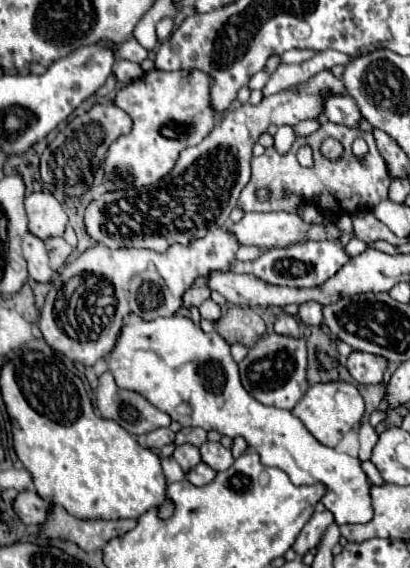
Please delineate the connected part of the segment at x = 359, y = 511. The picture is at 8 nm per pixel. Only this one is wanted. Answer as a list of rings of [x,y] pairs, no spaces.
[[[131,312],[131,316],[123,320],[123,332],[119,334],[119,340],[115,342],[115,348],[109,352],[105,362],[113,372],[119,388],[143,394],[155,408],[169,414],[171,420],[177,420],[181,426],[201,426],[203,430],[217,430],[219,434],[229,438],[243,436],[247,444],[261,456],[263,464],[285,470],[295,486],[325,484],[327,492],[321,502],[325,504],[327,510],[333,512],[337,524],[363,524],[373,518],[369,480],[361,470],[359,458],[341,454],[333,448],[319,444],[319,440],[315,440],[307,432],[303,422],[297,416],[293,416],[291,410],[265,406],[257,402],[251,394],[247,394],[247,390],[241,386],[239,370],[231,358],[229,344],[215,330],[205,334],[199,326],[195,326],[185,316],[143,320]]]

